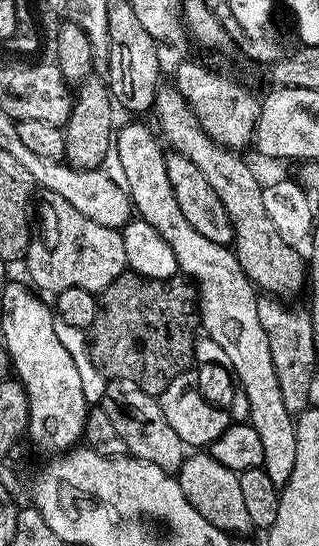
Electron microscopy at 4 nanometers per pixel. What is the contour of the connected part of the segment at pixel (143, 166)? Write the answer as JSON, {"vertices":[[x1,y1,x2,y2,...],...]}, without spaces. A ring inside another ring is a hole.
{"vertices":[[129,123,122,131,120,128,116,132,115,146,123,165,123,186,129,192,129,200,140,219,147,221,147,225,151,225,151,229,155,229,155,233,159,233,163,241,171,245,171,253,175,253,180,274,195,284,199,296,200,326,204,334,227,353,231,371,237,374,237,379,241,382,238,383,240,390,245,391,250,402,247,421,255,429,255,433,259,433,263,445,263,467,267,477,271,477,271,481,275,481,275,485,280,489,291,477,291,469,295,469,295,417,289,412,287,405,283,405,283,389,279,389,279,377,275,377,271,345,267,345,267,333,263,333,263,325,259,325,258,288,245,275,243,265,239,265,236,250,232,246,208,240,203,237,203,233,194,229,187,217,183,217,183,209,179,209,179,201,175,201,175,189,171,189,171,181,167,178,166,148,155,131,154,135,145,123]]}

